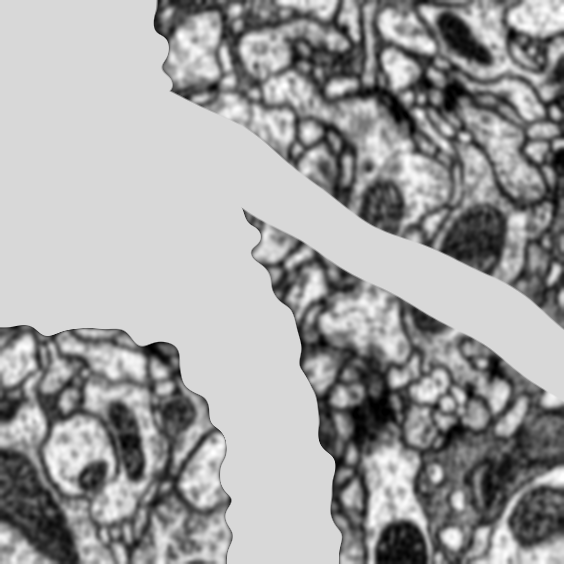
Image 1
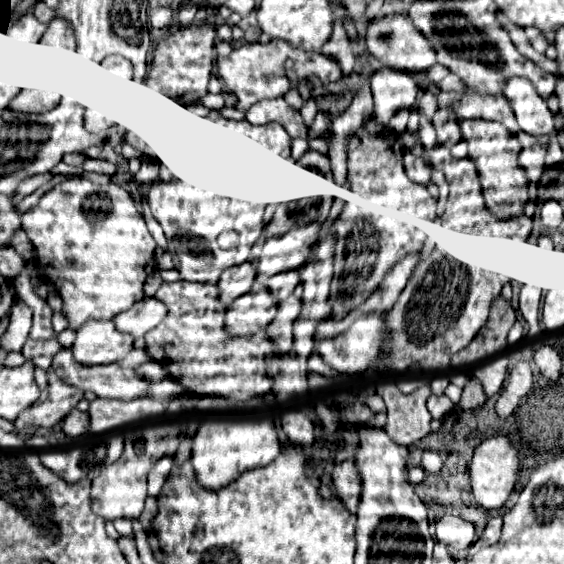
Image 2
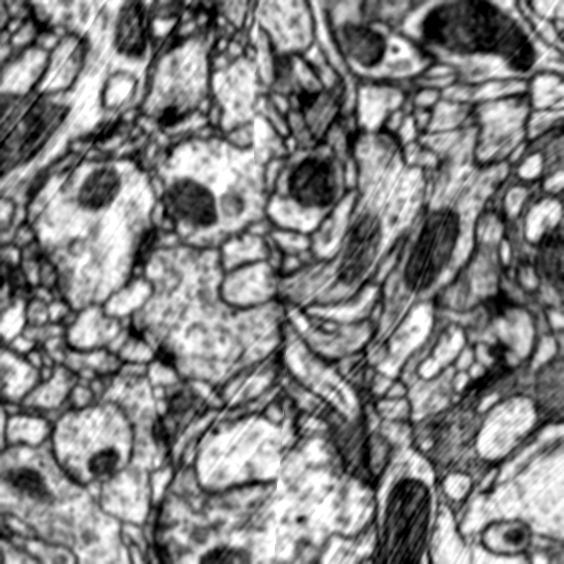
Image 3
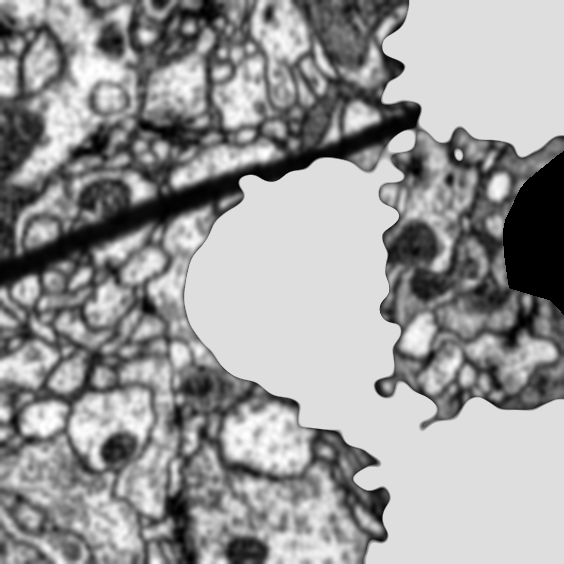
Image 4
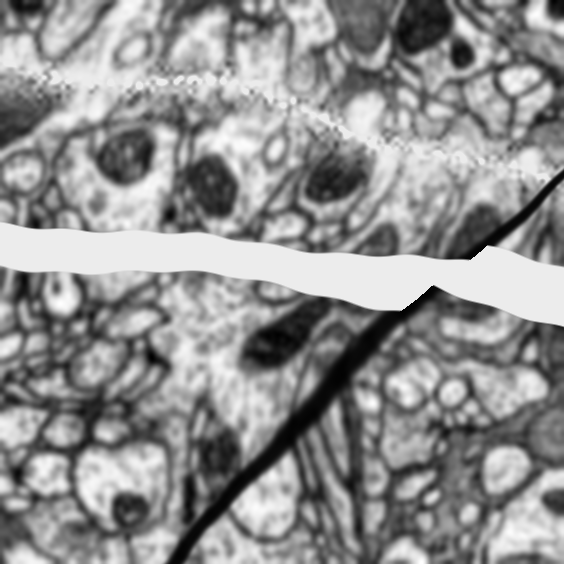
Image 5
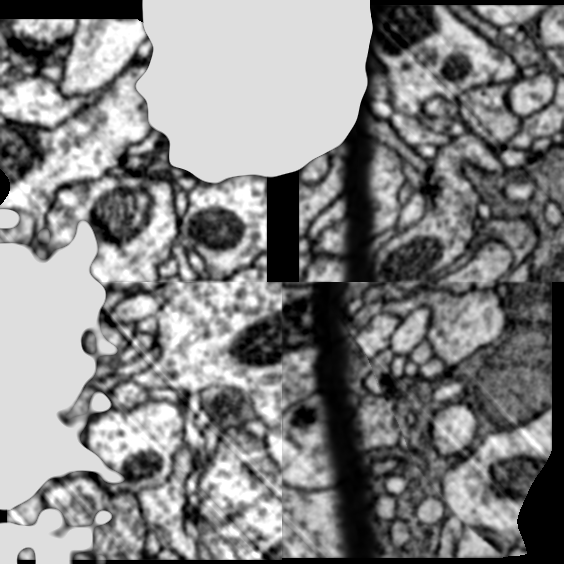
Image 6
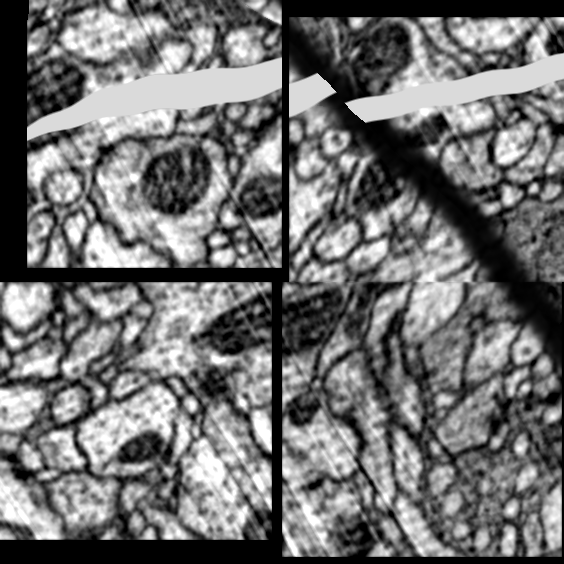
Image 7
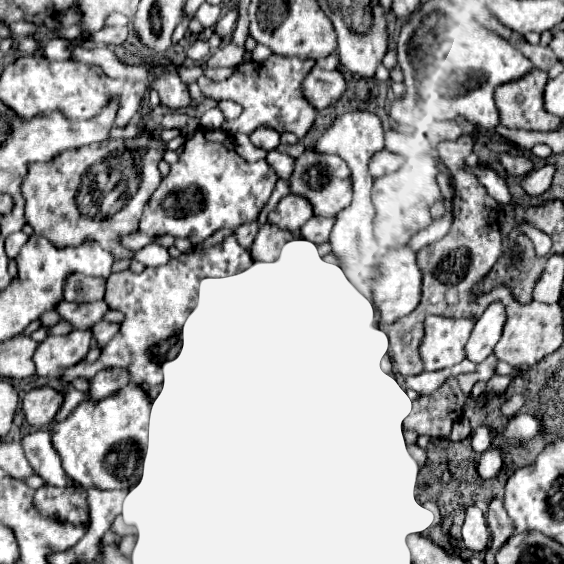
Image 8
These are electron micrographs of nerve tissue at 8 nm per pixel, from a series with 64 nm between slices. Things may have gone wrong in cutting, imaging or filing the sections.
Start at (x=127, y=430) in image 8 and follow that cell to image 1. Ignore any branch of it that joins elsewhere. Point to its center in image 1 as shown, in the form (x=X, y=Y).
(x=81, y=455)

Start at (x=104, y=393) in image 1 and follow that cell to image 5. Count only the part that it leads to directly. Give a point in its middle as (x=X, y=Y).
(x=156, y=558)

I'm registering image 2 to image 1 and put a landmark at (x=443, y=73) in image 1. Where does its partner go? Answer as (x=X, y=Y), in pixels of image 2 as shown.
(x=443, y=80)

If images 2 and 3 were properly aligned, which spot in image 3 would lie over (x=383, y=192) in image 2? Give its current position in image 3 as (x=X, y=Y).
(x=380, y=182)

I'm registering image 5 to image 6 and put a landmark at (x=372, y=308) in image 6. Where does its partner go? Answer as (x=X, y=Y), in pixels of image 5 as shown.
(x=415, y=342)

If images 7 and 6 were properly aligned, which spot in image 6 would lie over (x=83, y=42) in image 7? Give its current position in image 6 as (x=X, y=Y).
(x=26, y=115)

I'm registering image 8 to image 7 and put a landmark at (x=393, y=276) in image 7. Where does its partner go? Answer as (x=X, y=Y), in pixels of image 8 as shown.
(x=344, y=257)

